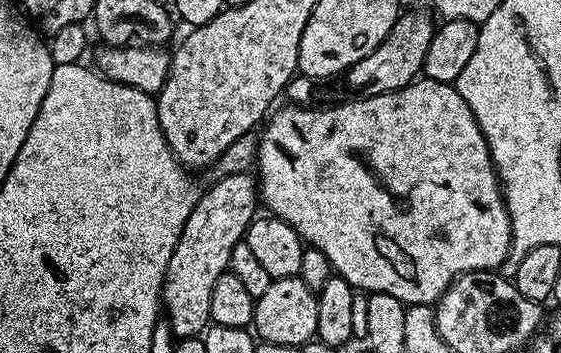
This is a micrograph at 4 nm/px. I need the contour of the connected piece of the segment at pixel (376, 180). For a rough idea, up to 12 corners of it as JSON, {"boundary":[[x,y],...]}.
{"boundary":[[453,83],[258,138],[259,201],[357,291],[439,302],[512,225]]}

